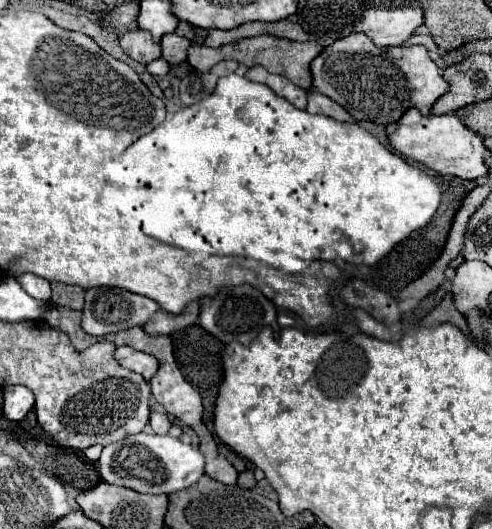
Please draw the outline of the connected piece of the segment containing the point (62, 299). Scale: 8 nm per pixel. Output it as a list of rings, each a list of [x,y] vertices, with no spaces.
[[[52,283],[52,303],[66,305],[72,309],[82,309],[84,305],[84,289],[78,285],[62,285]]]

